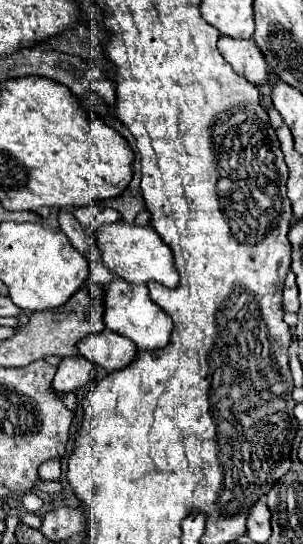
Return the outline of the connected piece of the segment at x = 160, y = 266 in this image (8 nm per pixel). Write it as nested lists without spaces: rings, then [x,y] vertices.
[[[114,222],[110,226],[102,226],[102,230],[96,232],[86,230],[86,232],[96,238],[102,262],[112,274],[136,284],[146,284],[148,280],[156,280],[168,288],[178,284],[178,272],[174,268],[172,250],[162,242],[162,238],[152,230],[152,226]]]

